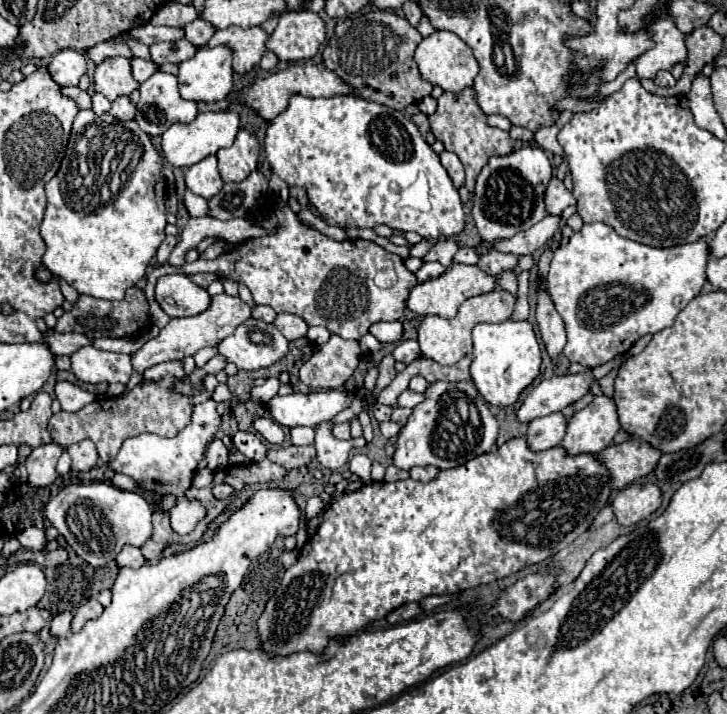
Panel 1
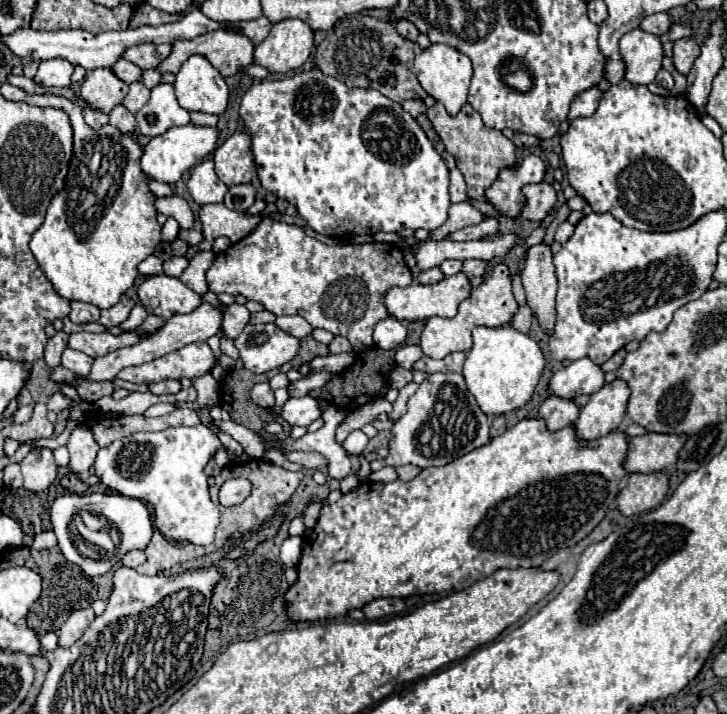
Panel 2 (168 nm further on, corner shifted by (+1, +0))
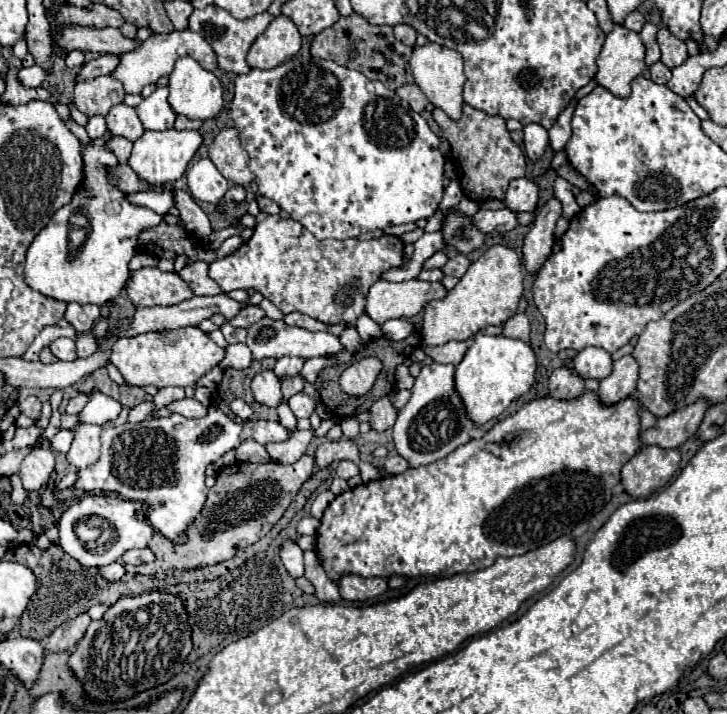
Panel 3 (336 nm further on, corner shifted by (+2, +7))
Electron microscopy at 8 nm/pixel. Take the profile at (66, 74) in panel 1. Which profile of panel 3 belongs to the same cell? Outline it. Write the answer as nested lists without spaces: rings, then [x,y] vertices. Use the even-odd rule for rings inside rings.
[[[34,64],[30,68],[20,68],[20,72],[18,72],[18,80],[22,82],[22,86],[28,86],[28,88],[42,86],[46,76],[48,76],[48,72],[38,64]]]

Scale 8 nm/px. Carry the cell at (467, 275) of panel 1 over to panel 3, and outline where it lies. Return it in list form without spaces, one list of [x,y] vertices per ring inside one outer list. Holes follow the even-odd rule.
[[[378,280],[366,296],[366,314],[382,324],[390,318],[412,318],[432,300],[446,298],[448,290],[442,282],[388,282]]]

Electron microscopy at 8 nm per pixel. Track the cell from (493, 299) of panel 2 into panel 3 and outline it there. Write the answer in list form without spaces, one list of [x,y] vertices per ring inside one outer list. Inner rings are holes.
[[[492,246],[476,262],[470,264],[468,272],[444,300],[432,300],[432,304],[426,306],[422,322],[422,344],[442,346],[450,340],[464,342],[490,324],[506,322],[516,314],[520,296],[522,264],[518,254],[506,246]]]

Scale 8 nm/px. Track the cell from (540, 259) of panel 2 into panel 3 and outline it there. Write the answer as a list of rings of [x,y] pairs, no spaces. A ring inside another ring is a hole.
[[[550,198],[546,206],[538,212],[530,232],[524,238],[524,248],[522,248],[524,266],[532,276],[540,272],[540,268],[552,254],[554,228],[560,216],[562,216],[562,204],[556,198]]]

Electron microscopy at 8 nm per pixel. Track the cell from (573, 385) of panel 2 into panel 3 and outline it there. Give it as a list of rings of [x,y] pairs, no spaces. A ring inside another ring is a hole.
[[[584,348],[580,350],[570,362],[566,362],[566,368],[570,368],[574,374],[578,374],[580,378],[588,380],[602,380],[606,376],[610,376],[612,372],[612,360],[610,354],[604,352],[602,348]]]

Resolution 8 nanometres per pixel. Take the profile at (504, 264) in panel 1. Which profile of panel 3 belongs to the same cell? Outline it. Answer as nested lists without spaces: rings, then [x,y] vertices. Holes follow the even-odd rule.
[[[456,254],[454,258],[448,260],[448,264],[444,264],[442,272],[444,272],[444,274],[450,274],[450,276],[458,276],[458,278],[462,278],[462,276],[466,274],[468,266],[470,266],[470,260],[468,260],[464,254]]]

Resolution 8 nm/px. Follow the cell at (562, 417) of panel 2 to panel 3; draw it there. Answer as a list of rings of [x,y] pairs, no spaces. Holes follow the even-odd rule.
[[[566,366],[552,372],[548,382],[550,396],[556,400],[574,400],[584,392],[584,380],[572,374]]]

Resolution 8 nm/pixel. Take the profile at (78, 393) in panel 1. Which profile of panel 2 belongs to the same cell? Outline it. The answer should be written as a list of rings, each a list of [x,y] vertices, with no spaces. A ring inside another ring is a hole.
[[[55,393],[53,397],[49,398],[49,403],[47,403],[47,409],[49,411],[55,411],[55,413],[61,413],[63,409],[69,409],[71,407],[71,399],[67,399],[65,395],[61,395],[61,393]]]

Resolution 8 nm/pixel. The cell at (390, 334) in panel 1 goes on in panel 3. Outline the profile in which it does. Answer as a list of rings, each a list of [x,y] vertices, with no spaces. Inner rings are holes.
[[[404,318],[386,320],[380,328],[382,328],[384,338],[388,338],[388,340],[404,340],[414,330],[412,322],[410,320],[404,320]]]

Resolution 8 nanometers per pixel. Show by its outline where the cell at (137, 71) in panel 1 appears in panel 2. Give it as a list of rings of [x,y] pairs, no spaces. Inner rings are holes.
[[[119,59],[117,63],[113,63],[111,71],[125,83],[135,83],[135,81],[141,81],[141,69],[125,59]]]

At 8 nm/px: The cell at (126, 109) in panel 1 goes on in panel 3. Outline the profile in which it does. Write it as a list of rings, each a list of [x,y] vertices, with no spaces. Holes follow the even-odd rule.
[[[116,104],[106,114],[106,124],[114,136],[122,136],[132,142],[144,134],[144,128],[140,124],[140,118],[136,116],[136,110],[126,104]]]

